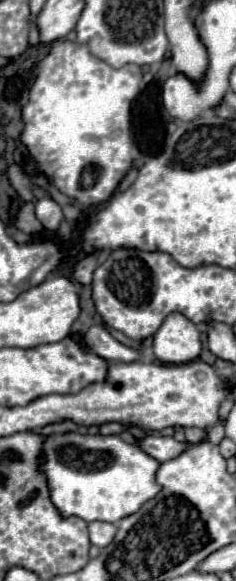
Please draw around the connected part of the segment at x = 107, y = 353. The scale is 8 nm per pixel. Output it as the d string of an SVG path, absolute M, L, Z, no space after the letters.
M93 325L93 327L85 333L85 343L87 343L87 347L89 347L95 355L99 355L99 357L103 357L103 359L107 359L107 361L131 363L131 361L137 361L137 357L139 357L139 353L137 353L135 349L129 349L129 347L125 347L123 343L119 343L117 339L113 339L113 337L109 335L107 329L103 329L103 327L99 327L99 325Z

